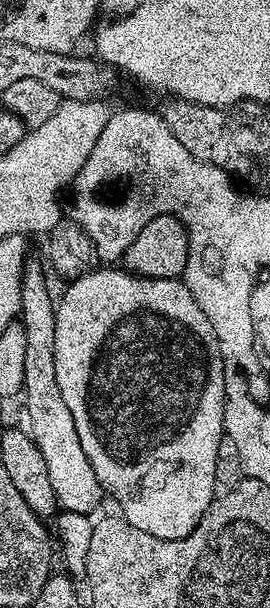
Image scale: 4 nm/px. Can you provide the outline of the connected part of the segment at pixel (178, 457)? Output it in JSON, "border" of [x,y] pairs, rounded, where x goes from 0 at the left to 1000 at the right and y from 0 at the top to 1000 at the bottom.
{"border":[[[359,438],[341,447],[311,447],[285,459],[252,462],[244,474],[256,475],[230,484],[226,493],[219,487],[207,495],[204,628],[219,628],[219,648],[233,661],[248,661],[248,674],[263,674],[307,747],[322,747],[322,760],[337,760],[352,786],[367,786],[378,804],[400,814],[404,809],[419,814],[422,826],[448,834],[437,836],[444,847],[485,865],[500,865],[500,872],[574,878],[574,885],[607,888],[693,885],[693,878],[722,872],[752,845],[789,831],[807,808],[796,752],[811,747],[811,727],[833,709],[833,623],[796,543],[781,543],[781,530],[767,530],[767,516],[737,510],[737,497],[722,497],[696,465],[667,459],[537,461],[526,454],[467,447],[448,438]]]}

